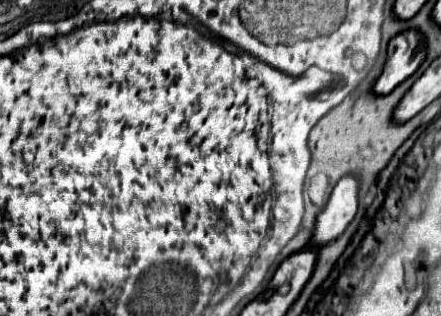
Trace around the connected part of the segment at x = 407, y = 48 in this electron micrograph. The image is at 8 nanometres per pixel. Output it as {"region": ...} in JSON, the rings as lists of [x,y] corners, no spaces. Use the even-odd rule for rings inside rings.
{"region":[[[409,29],[395,35],[389,41],[387,63],[373,91],[381,95],[393,91],[399,83],[411,77],[423,61],[425,61],[425,49],[421,49],[421,35],[417,33],[417,29]]]}

